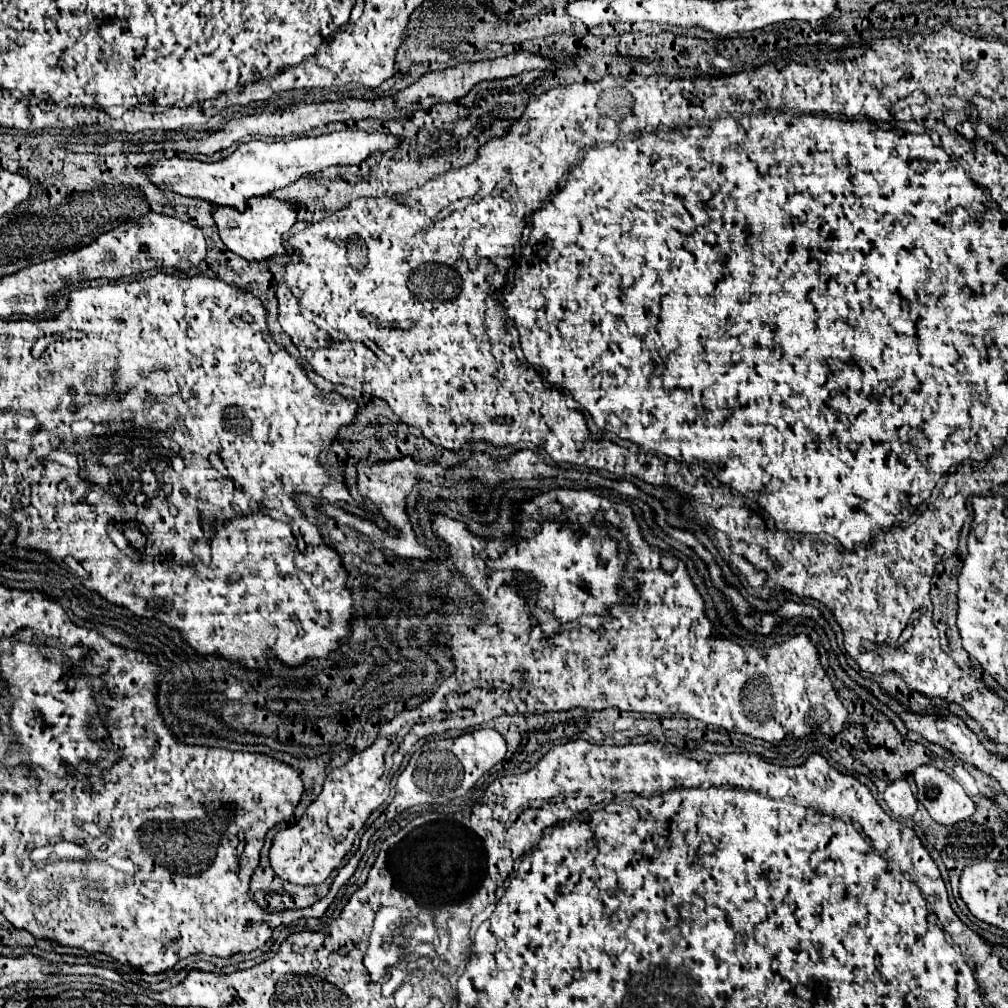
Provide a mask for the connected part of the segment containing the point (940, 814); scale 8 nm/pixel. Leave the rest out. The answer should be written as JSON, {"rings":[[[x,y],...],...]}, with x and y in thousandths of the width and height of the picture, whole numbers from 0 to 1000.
{"rings":[[[913,760],[907,766],[911,794],[917,798],[925,813],[937,819],[954,815],[966,808],[966,796],[954,780],[929,760]]]}

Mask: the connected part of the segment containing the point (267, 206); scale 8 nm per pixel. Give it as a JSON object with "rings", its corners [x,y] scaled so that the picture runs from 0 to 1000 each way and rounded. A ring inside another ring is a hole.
{"rings":[[[258,194],[258,196],[250,196],[250,200],[246,200],[242,210],[234,210],[230,206],[222,206],[216,204],[210,210],[210,216],[216,224],[216,232],[220,236],[220,240],[224,242],[224,246],[248,260],[258,260],[264,258],[268,254],[282,254],[284,248],[280,244],[278,234],[290,226],[290,222],[294,220],[294,206],[282,198],[274,198],[268,194]]]}

